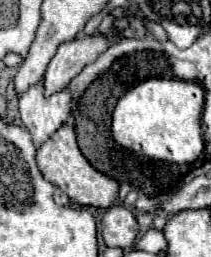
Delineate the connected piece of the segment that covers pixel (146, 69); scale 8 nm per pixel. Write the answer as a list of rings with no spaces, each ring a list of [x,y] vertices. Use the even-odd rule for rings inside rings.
[[[123,37],[121,41],[113,43],[105,53],[101,53],[93,63],[89,63],[87,67],[83,67],[83,71],[67,85],[67,89],[71,91],[71,107],[75,103],[79,103],[81,115],[83,117],[75,117],[75,131],[77,131],[77,143],[81,153],[87,157],[87,161],[101,173],[115,177],[119,183],[129,183],[131,187],[141,189],[143,193],[147,193],[149,197],[155,195],[165,195],[165,193],[173,193],[179,183],[181,183],[181,169],[179,165],[173,163],[163,163],[163,161],[153,161],[147,159],[143,155],[137,153],[125,153],[111,137],[111,114],[120,97],[129,91],[131,87],[135,87],[137,79],[145,79],[151,75],[159,75],[159,77],[167,77],[171,79],[171,67],[167,63],[167,57],[163,53],[155,53],[155,51],[133,51],[133,41],[143,41],[143,39],[135,39],[135,37]],[[121,57],[125,59],[125,65],[119,67],[111,67],[115,61],[121,61]]]

